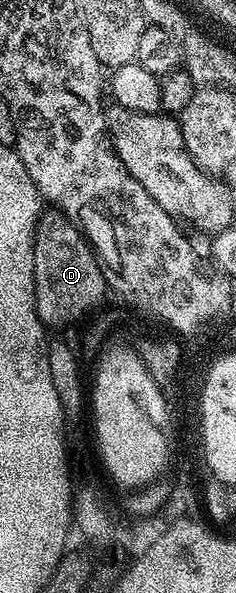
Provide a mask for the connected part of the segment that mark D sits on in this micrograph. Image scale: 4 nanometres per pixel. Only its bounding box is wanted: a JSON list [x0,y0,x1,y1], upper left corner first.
[33,212,101,328]

